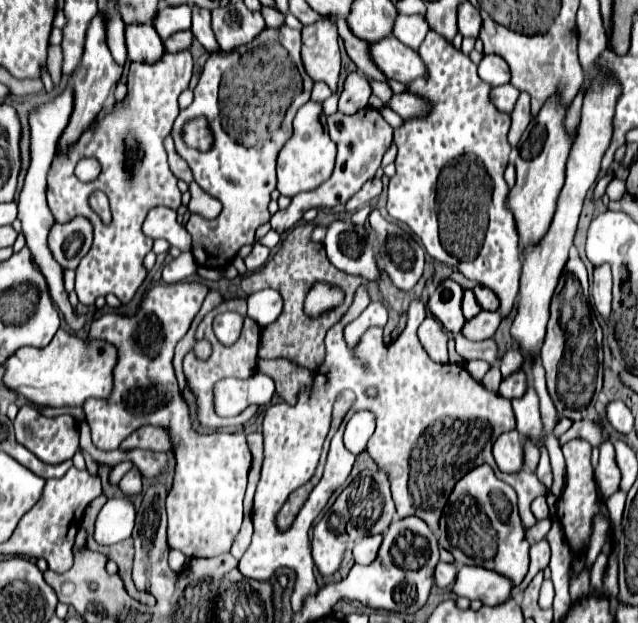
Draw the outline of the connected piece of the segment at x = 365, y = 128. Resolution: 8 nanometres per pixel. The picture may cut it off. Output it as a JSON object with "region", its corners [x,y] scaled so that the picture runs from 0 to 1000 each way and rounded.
{"region":[[[572,172],[572,178],[560,178],[553,185],[525,181],[525,185],[513,188],[513,201],[516,201],[516,217],[528,230],[528,242],[531,242],[525,274],[513,287],[509,297],[497,300],[494,307],[462,313],[450,335],[437,335],[425,348],[422,358],[425,358],[428,371],[434,371],[434,374],[453,371],[466,355],[472,355],[475,342],[487,332],[522,332],[522,329],[531,329],[531,326],[544,326],[566,303],[566,297],[572,291],[588,284],[591,271],[597,268],[600,249],[607,246],[607,239],[616,230],[616,204],[585,172]]]}

